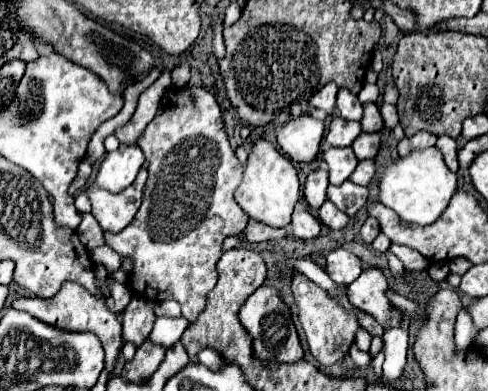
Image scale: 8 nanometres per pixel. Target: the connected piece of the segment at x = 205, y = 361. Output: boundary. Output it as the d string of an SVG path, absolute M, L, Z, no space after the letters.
M205 347L205 351L199 351L199 355L197 355L197 363L205 365L209 369L217 369L223 363L223 359L221 359L221 355L215 349Z

